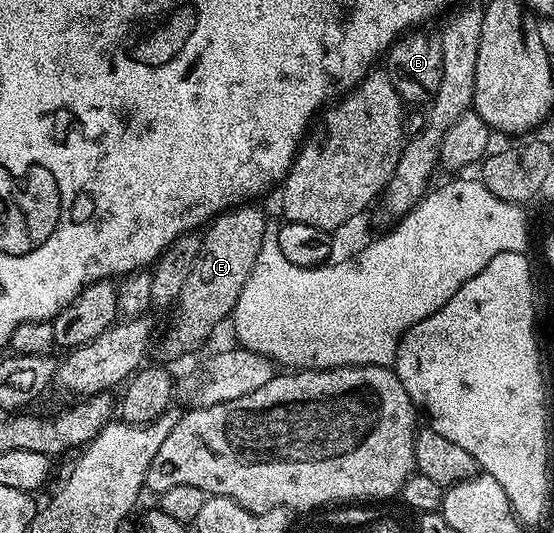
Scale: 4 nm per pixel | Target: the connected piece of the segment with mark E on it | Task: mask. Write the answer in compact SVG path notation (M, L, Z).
M255 205L233 207L211 220L202 232L203 244L197 253L193 273L189 273L189 281L185 289L181 289L173 307L175 316L163 335L165 354L183 355L186 351L197 350L214 333L215 326L226 315L228 318L234 312L241 297L241 289L245 281L249 281L249 273L253 273L257 253L261 253L261 241L265 237L267 226L269 219L266 219Z

